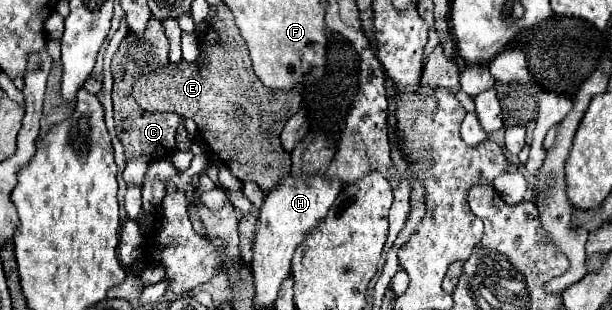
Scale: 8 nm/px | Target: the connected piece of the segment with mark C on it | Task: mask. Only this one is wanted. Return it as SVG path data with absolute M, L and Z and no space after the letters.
M151 16L147 30L141 36L127 34L121 42L119 50L111 62L113 74L113 108L115 108L115 128L117 136L125 146L125 158L133 158L137 154L145 154L149 160L169 158L175 152L175 132L181 122L175 112L145 112L133 100L133 80L141 76L141 72L151 72L153 68L163 68L169 62L169 42L165 38L161 22Z

